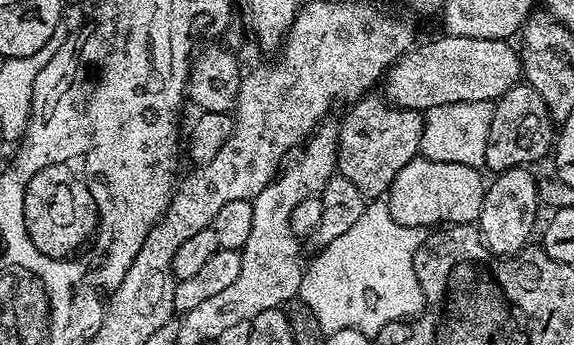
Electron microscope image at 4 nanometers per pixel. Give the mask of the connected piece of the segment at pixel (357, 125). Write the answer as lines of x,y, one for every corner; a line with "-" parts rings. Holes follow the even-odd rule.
369,93
347,108
344,120
339,120
336,165
346,181
354,181
366,197
384,197
392,188
394,177
402,173
411,159
421,154
420,142
424,132
424,115
393,107
387,98
-
380,98
380,99
379,99

